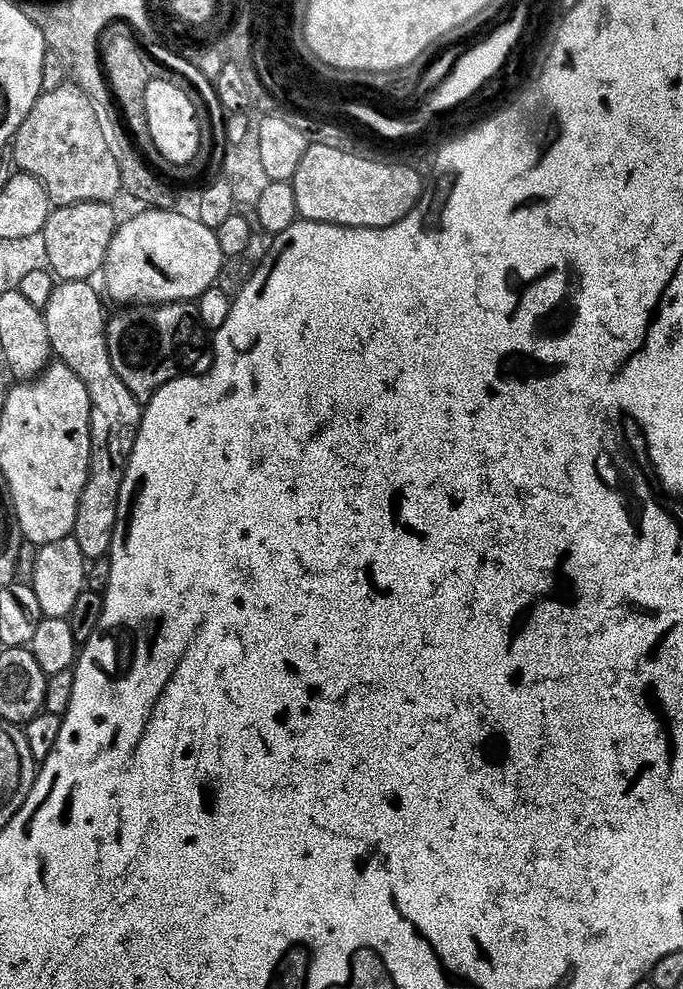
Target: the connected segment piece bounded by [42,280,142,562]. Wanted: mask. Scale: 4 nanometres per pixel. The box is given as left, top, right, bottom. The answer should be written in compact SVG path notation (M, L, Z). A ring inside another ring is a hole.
M66 280L57 283L50 302L42 309L55 359L61 364L70 366L70 370L74 370L74 374L82 378L86 386L86 394L90 394L92 403L92 469L86 486L82 490L74 533L82 554L92 562L102 559L103 556L105 559L111 553L124 471L128 469L128 463L136 445L142 415L142 405L138 401L134 404L100 404L100 331L105 328L106 313L104 314L104 304L100 301L94 285L95 283L86 280Z

